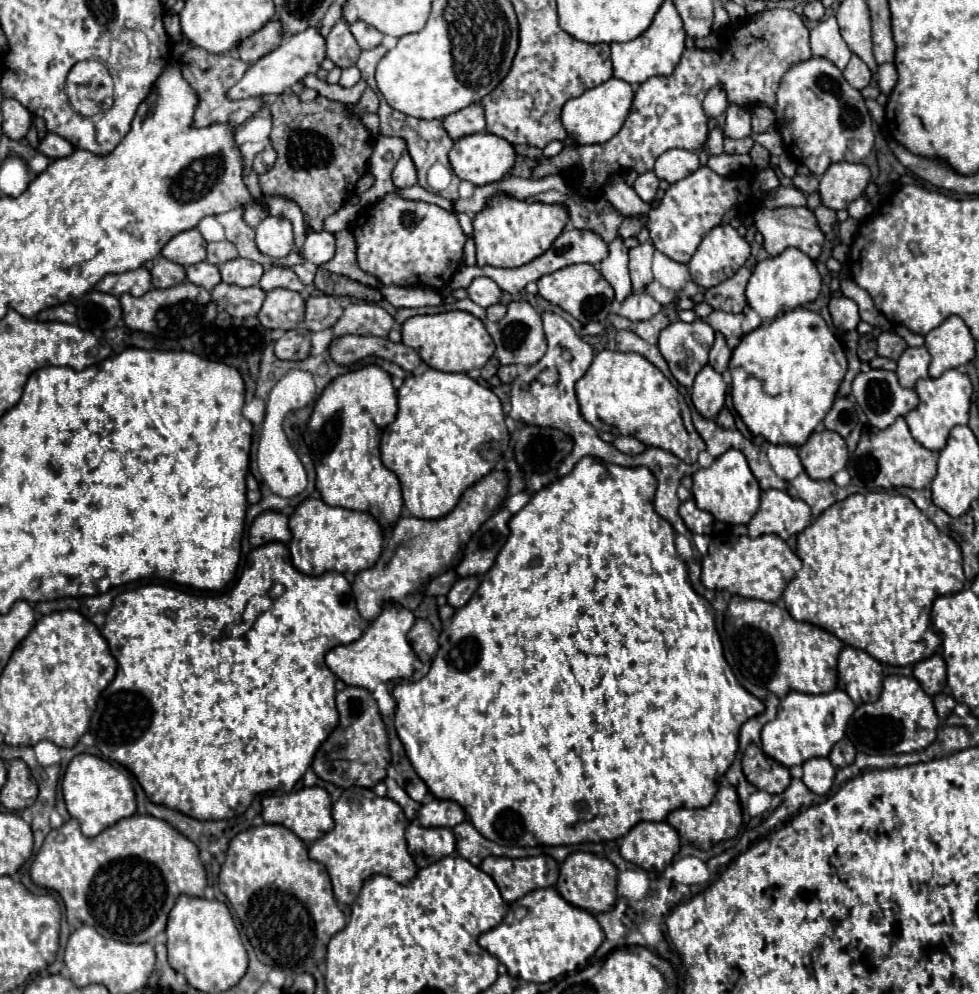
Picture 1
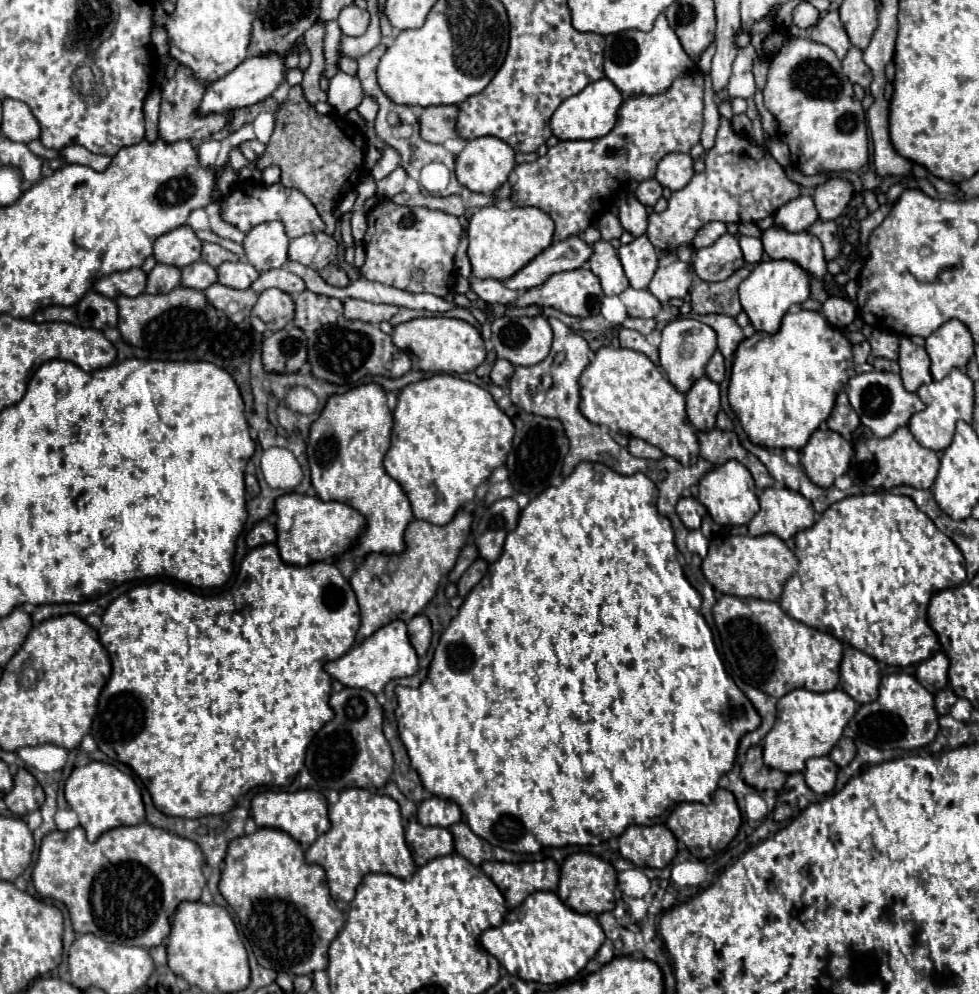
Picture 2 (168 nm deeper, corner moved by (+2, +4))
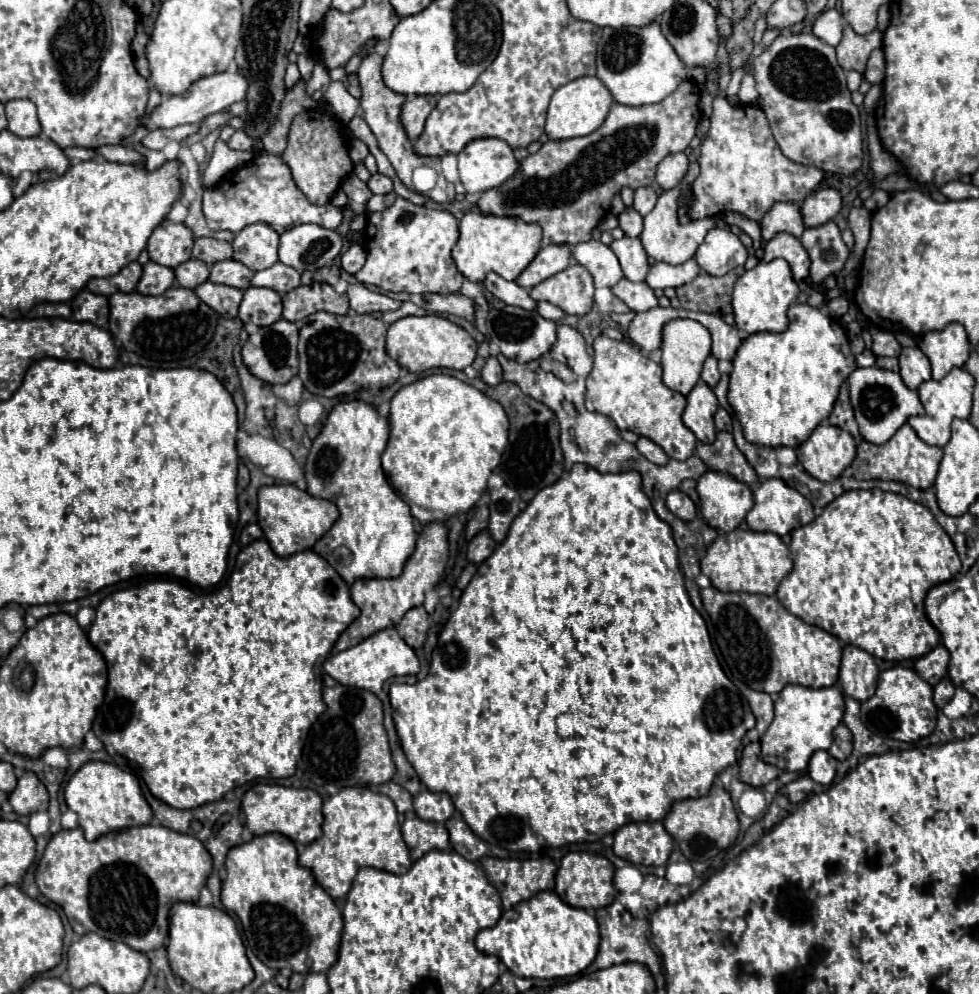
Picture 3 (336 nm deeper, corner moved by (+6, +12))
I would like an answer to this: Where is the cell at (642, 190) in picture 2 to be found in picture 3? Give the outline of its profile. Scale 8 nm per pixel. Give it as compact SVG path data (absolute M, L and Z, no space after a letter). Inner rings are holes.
M642 186L638 190L634 190L634 208L646 216L658 202L658 194L654 192L652 186Z

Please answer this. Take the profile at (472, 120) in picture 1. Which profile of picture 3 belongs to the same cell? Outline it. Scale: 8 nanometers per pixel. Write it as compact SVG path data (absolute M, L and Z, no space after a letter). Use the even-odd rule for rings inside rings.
M416 96L412 102L406 102L402 106L402 124L410 140L416 140L426 124L426 118L436 106L434 96Z

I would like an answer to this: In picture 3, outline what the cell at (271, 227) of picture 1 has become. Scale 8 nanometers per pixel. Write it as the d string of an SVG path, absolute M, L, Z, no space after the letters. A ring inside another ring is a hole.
M264 222L246 226L232 240L234 260L252 268L254 272L270 268L278 262L278 232Z

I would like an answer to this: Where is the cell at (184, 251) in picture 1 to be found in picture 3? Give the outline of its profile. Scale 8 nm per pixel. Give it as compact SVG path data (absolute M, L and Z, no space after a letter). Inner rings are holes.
M164 220L148 240L148 254L152 262L176 268L190 258L192 244L194 234L186 224L174 224L170 220Z

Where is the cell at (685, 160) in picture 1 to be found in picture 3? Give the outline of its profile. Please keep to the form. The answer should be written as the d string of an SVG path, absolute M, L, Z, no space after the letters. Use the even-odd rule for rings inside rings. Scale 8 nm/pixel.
M684 152L666 156L666 158L658 164L656 184L658 184L660 188L664 188L664 190L676 188L676 186L680 184L680 180L684 178L686 168L688 168L688 158L686 158Z

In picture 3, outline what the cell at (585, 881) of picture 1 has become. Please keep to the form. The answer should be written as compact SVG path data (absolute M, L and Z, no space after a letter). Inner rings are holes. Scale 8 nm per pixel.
M568 852L560 862L554 890L570 906L596 910L614 902L616 890L612 878L614 878L614 866L610 864L608 858L598 854L588 854L588 852Z

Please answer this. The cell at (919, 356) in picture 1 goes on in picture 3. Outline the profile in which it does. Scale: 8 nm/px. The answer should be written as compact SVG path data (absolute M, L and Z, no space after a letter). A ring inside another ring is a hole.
M918 346L902 348L900 352L900 376L910 390L916 390L922 382L930 380L930 362Z

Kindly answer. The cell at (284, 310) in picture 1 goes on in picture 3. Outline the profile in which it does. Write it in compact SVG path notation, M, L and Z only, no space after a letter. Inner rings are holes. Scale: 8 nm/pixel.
M250 286L244 292L238 318L244 324L254 322L258 326L272 326L276 320L282 318L282 296L272 288Z

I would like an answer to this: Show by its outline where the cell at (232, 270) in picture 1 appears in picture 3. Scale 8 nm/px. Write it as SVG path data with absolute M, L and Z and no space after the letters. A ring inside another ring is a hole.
M222 260L210 268L210 280L212 282L242 288L242 290L246 290L250 286L252 276L254 276L254 272L238 260Z

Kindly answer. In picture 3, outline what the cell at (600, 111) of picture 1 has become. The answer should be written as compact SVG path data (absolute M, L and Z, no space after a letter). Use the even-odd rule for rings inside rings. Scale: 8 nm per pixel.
M596 76L576 78L572 82L560 86L554 92L554 96L550 100L550 106L547 109L544 132L552 140L566 140L566 138L576 138L576 136L586 136L586 134L598 130L598 126L602 126L612 102L614 100L610 98L610 90L606 90L606 86L602 86L602 82L598 82Z

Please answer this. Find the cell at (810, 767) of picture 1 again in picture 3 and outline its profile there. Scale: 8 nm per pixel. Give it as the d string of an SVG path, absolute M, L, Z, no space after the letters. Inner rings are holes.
M818 750L818 752L814 752L814 756L810 758L808 774L810 774L810 778L812 778L814 782L828 786L828 784L834 780L836 764L838 764L838 760L834 760L826 750Z

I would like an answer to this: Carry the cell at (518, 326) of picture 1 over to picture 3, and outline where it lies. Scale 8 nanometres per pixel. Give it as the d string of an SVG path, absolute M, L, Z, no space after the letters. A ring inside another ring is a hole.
M506 306L502 310L492 308L488 312L486 328L488 328L490 342L494 346L498 346L500 352L506 358L512 358L512 360L516 360L520 364L526 364L526 362L532 362L532 360L540 358L556 342L556 322L542 318L534 310L522 310L522 308L516 308L516 306Z

